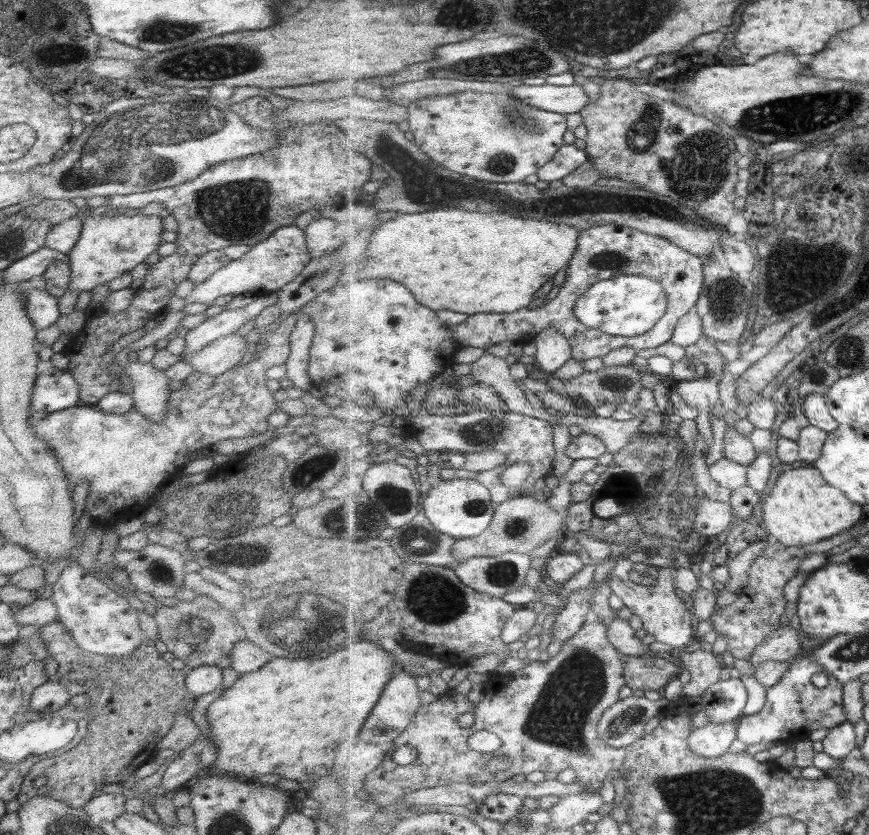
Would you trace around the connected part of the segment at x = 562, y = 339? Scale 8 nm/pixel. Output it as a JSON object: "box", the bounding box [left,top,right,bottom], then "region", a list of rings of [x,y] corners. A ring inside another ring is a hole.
{"box":[536,327,573,374],"region":[[[548,327],[537,338],[536,362],[548,374],[558,372],[573,356],[570,338],[558,327]]]}

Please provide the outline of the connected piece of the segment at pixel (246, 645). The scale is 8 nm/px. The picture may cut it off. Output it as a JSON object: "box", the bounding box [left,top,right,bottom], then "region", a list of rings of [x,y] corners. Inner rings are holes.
{"box":[231,638,271,675],"region":[[[246,638],[234,645],[231,667],[240,675],[252,673],[262,668],[271,658],[271,654],[266,652],[261,644],[257,645]]]}

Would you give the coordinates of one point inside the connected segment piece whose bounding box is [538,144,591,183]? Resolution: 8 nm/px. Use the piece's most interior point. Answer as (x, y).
(570, 158)

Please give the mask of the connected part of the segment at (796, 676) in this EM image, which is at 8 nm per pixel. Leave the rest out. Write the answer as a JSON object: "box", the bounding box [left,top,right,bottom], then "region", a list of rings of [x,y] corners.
{"box":[739,653,848,746],"region":[[[803,653],[794,660],[784,679],[774,688],[769,688],[766,707],[756,715],[745,715],[740,719],[739,740],[747,746],[755,744],[768,745],[770,742],[784,743],[787,741],[798,744],[810,740],[810,736],[822,728],[834,729],[848,721],[845,704],[845,685],[834,675],[828,675],[830,684],[826,688],[818,688],[814,684],[816,674],[827,673],[818,664],[812,654]]]}

